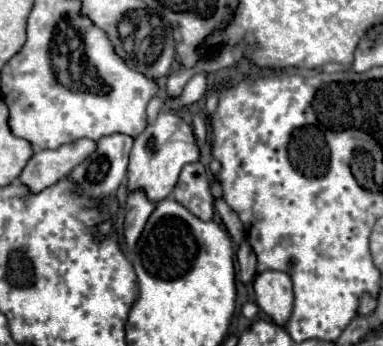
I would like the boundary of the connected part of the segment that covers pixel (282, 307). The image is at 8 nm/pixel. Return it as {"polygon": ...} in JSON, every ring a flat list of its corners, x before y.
{"polygon":[[275,270,257,274,253,288,257,296,257,306,263,310,263,314,273,324,283,328,293,312,293,288,289,274]]}

